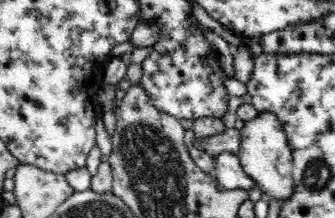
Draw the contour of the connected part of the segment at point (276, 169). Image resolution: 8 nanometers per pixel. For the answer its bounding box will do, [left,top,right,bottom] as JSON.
[238,113,295,201]

